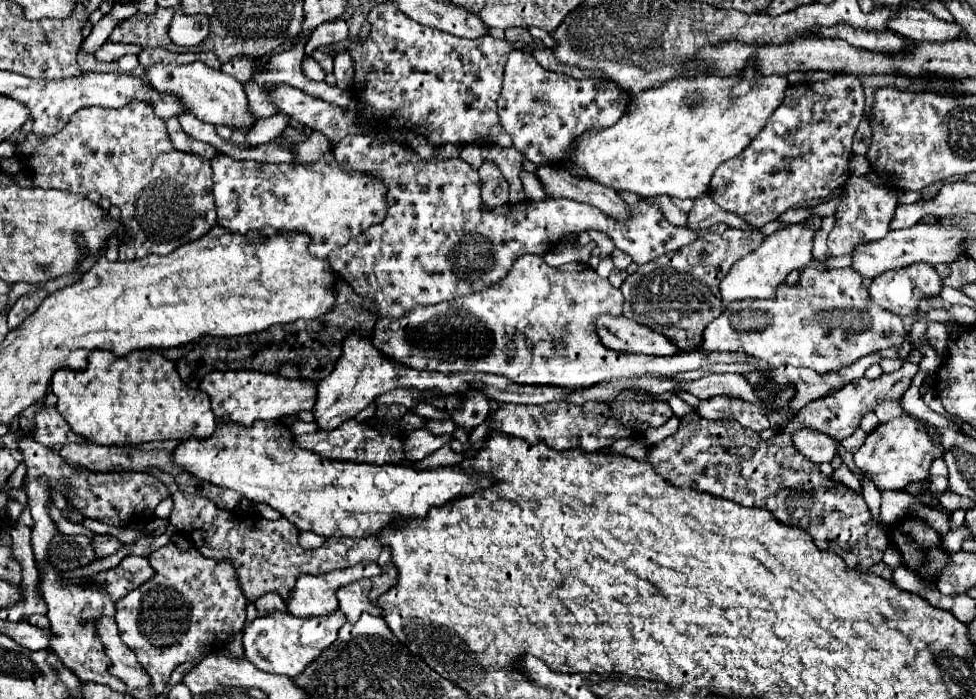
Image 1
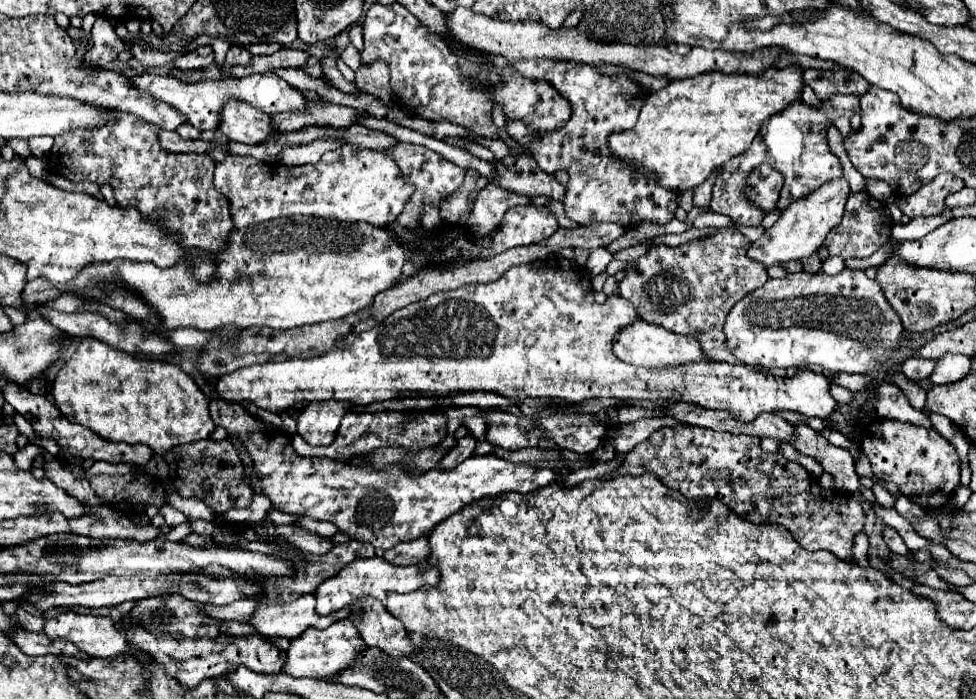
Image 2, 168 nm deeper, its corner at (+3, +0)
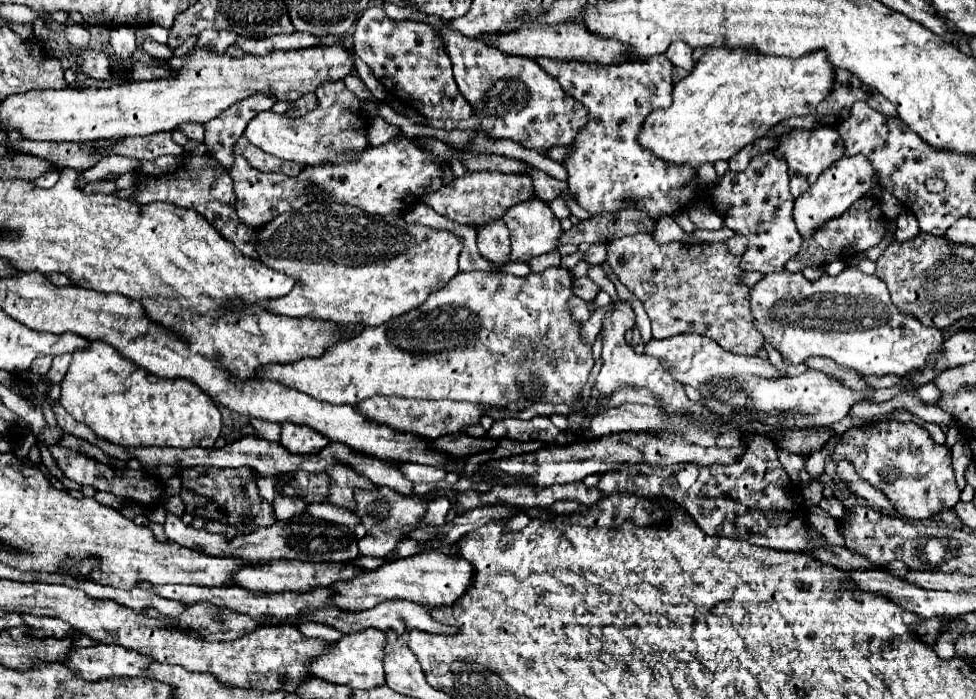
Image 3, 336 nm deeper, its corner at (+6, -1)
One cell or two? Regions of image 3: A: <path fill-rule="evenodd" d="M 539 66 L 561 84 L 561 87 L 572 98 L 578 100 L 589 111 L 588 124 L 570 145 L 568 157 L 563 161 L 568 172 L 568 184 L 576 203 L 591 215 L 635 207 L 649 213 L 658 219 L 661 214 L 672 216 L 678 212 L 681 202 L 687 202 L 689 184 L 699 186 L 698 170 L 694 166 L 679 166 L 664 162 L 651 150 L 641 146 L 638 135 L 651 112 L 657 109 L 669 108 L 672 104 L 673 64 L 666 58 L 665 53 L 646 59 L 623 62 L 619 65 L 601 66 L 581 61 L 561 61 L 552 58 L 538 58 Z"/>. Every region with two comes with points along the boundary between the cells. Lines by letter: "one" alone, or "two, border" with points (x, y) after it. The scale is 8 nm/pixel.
A: one

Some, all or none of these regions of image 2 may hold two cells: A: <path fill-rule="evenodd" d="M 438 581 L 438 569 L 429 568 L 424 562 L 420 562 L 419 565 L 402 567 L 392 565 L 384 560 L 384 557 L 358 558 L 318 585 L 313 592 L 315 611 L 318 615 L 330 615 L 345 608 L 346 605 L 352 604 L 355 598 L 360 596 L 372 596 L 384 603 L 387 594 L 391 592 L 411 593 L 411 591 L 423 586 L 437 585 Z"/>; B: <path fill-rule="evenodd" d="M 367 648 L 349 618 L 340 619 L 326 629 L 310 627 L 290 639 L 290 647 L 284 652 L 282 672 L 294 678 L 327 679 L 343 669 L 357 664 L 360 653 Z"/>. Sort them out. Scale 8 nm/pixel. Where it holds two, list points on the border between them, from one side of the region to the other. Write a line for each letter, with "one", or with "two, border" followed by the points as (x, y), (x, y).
A: one
B: one

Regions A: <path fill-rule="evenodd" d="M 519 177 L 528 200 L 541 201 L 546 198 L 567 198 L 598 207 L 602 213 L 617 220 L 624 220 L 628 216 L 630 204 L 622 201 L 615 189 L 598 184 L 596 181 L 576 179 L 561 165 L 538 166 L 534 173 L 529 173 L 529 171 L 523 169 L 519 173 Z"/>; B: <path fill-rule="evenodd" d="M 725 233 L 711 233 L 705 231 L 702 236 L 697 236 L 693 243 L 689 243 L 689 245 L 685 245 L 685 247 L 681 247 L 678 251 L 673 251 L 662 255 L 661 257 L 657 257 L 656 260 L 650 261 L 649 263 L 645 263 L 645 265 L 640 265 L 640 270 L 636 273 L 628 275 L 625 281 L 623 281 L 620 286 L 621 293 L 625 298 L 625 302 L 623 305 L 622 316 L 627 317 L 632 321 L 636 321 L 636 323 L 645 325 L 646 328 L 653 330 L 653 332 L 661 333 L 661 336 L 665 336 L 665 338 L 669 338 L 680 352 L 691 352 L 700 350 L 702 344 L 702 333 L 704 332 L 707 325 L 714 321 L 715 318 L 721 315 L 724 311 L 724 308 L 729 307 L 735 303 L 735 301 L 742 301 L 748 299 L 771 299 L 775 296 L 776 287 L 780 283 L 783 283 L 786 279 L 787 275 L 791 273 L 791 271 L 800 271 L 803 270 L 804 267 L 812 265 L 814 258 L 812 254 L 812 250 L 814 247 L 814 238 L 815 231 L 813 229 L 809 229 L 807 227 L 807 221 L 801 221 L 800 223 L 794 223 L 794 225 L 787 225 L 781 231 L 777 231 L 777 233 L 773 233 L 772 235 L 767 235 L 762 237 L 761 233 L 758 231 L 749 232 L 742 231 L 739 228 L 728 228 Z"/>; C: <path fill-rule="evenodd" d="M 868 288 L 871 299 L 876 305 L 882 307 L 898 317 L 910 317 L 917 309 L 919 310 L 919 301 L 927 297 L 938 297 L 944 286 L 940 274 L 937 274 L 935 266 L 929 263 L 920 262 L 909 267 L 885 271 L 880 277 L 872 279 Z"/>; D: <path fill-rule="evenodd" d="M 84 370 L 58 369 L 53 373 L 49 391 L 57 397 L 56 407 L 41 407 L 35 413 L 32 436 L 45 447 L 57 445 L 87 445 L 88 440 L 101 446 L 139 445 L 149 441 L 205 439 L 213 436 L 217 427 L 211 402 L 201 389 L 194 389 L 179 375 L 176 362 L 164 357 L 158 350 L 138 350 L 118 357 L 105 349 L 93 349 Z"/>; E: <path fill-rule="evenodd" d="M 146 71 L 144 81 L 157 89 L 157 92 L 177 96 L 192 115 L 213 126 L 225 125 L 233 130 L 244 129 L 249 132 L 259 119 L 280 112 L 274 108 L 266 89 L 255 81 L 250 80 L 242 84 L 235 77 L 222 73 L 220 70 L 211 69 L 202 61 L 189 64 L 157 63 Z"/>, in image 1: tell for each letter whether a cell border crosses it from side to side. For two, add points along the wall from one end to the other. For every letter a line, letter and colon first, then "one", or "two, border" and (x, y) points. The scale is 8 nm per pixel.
A: two, border (534, 173), (534, 176), (548, 197)
B: two, border (762, 237), (759, 245), (739, 258), (720, 281), (719, 295), (723, 308)
C: one
D: two, border (56, 407), (55, 409), (69, 427), (87, 440)
E: two, border (244, 84), (243, 89), (250, 111), (258, 119)

